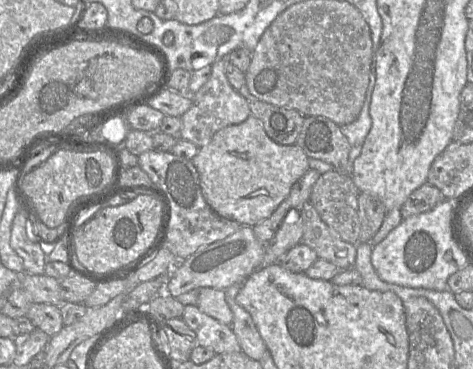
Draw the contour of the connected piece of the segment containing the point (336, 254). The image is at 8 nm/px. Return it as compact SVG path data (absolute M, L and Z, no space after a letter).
M309 201L300 211L303 222L301 243L313 249L318 258L334 264L339 270L354 268L356 246L341 239L319 216Z

